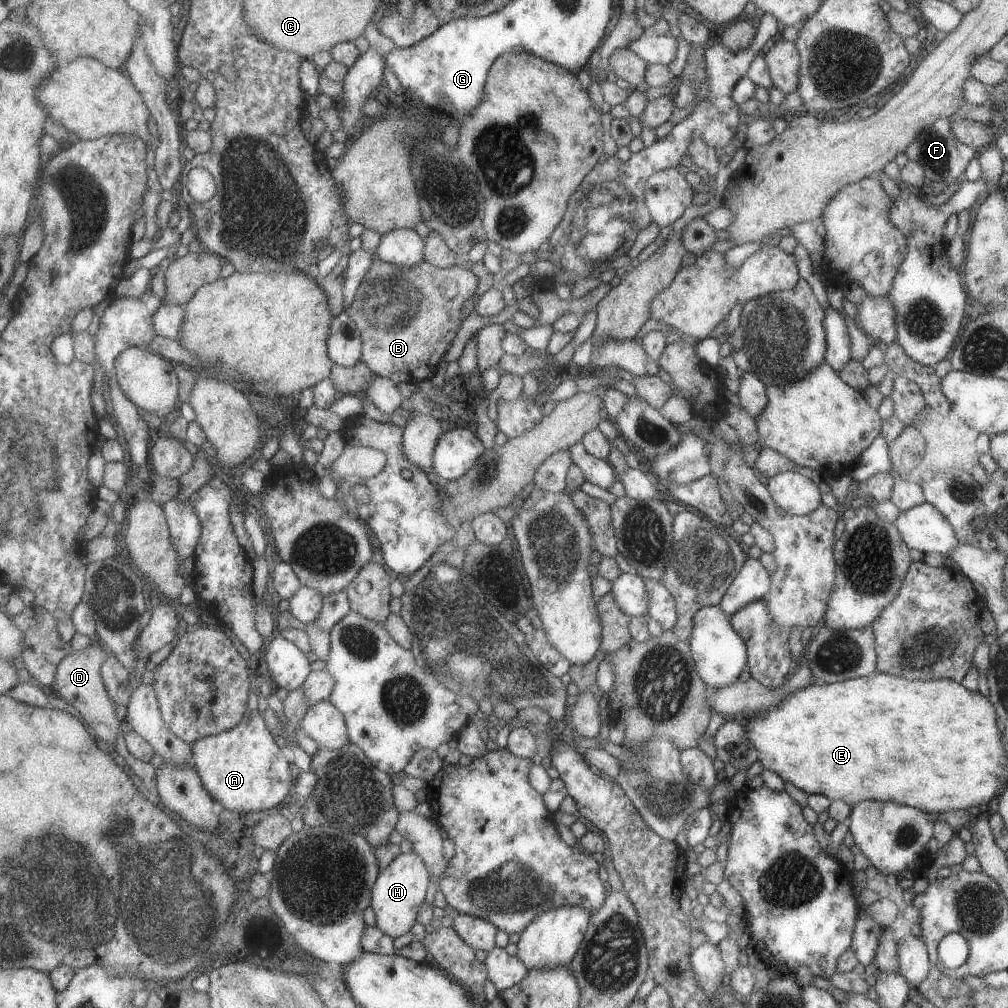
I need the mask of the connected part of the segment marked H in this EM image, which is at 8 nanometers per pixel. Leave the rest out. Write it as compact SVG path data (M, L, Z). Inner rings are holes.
M415 850L411 853L401 853L379 876L373 889L372 906L375 911L377 926L386 935L394 939L402 937L412 930L417 922L417 916L425 903L429 876L432 874L425 859Z

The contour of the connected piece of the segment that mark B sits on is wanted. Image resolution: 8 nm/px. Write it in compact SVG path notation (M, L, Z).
M367 229L359 237L362 243L361 248L371 251L374 261L365 280L358 288L353 304L346 311L362 332L364 343L361 361L367 363L377 375L389 377L393 382L417 384L437 374L437 368L443 362L445 352L451 348L451 342L463 324L465 302L469 298L474 298L473 294L478 293L479 278L470 269L461 266L441 268L425 260L414 267L400 267L388 263L378 253L382 236L383 234L379 231Z

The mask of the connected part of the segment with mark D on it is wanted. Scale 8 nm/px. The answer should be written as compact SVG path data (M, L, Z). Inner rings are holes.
M94 639L84 651L73 651L66 656L58 666L58 675L53 690L64 700L68 701L101 738L113 746L117 738L117 730L127 729L124 721L119 720L119 712L114 700L111 700L108 688L102 677L102 666L111 652L99 639Z

